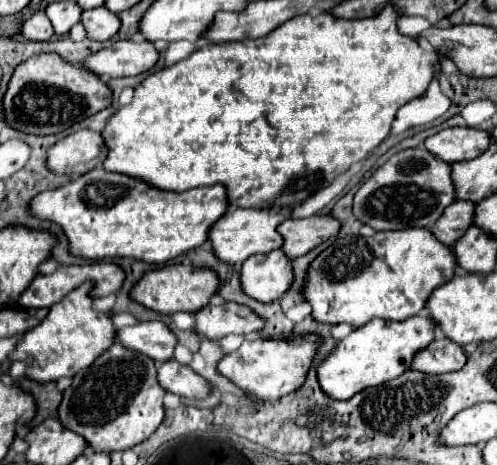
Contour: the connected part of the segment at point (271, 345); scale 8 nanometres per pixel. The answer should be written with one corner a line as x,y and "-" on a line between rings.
292,334
286,340
244,340
238,350
224,356
218,370
228,376
236,386
254,394
258,400
278,400
294,390
298,390
312,366
318,346
324,342
320,334

